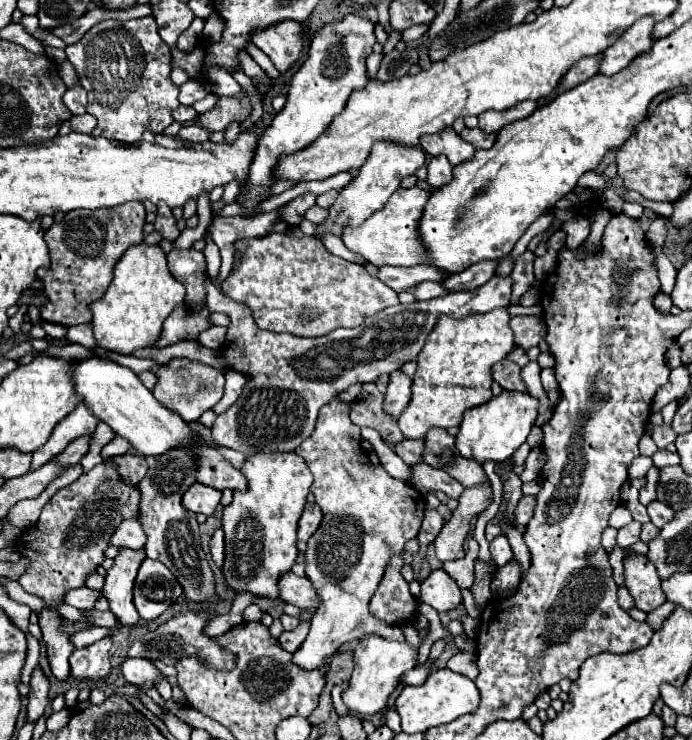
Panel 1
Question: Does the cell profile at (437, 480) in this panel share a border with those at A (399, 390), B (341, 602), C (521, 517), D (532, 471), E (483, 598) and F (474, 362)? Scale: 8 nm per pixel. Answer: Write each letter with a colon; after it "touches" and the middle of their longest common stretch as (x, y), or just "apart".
A: apart
B: touches (415, 488)
C: apart
D: apart
E: apart
F: apart

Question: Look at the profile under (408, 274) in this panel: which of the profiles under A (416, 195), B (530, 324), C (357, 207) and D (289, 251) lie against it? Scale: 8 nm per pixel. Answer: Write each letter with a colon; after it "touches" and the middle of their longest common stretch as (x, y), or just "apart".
A: touches (403, 266)
B: apart
C: apart
D: touches (388, 285)

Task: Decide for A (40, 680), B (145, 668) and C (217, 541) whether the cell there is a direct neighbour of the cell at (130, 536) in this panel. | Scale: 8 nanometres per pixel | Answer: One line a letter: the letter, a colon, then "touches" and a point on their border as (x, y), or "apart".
A: apart
B: apart
C: apart

